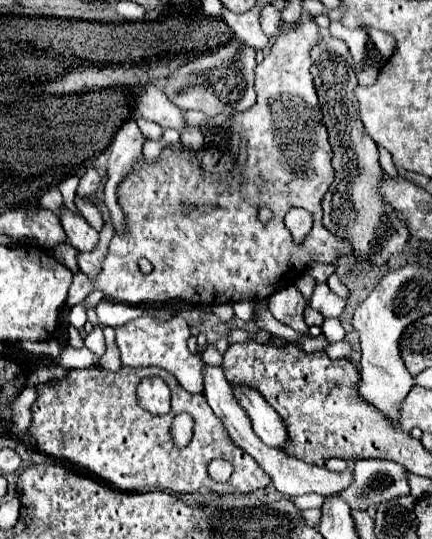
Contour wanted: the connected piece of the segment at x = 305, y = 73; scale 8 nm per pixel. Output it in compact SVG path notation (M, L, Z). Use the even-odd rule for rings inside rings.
M313 19L309 21L297 21L295 27L291 29L285 29L281 31L281 35L275 39L271 51L265 55L265 59L255 67L255 93L257 93L257 103L243 111L243 113L235 113L229 117L229 129L235 131L237 137L243 137L247 141L247 161L245 165L239 165L235 161L233 155L221 151L221 149L199 149L199 151L175 151L171 147L165 147L159 155L159 159L155 163L147 163L143 159L143 155L135 161L133 169L129 171L129 175L125 175L125 179L119 183L119 189L117 189L117 199L119 199L119 205L123 209L123 215L125 215L125 233L117 233L113 239L111 239L111 245L109 245L109 253L103 261L103 271L99 273L99 277L95 281L89 283L88 277L79 270L73 275L73 281L71 283L71 289L69 289L69 297L67 297L67 303L73 307L75 303L81 303L85 301L85 297L95 291L95 289L101 289L107 297L111 297L113 301L119 301L119 303L131 303L131 305L137 305L137 303L161 303L161 301L167 301L167 299L183 299L183 301L189 301L193 305L221 305L221 303L235 303L235 301L259 301L259 299L267 299L269 295L273 295L275 291L287 287L287 285L293 285L295 277L303 275L309 267L309 263L327 263L327 265L335 265L343 255L349 257L353 253L353 245L347 241L347 239L341 239L341 237L335 237L331 231L327 231L321 223L321 217L323 217L323 209L321 209L321 199L323 195L327 193L329 185L333 183L335 179L335 171L331 167L331 157L333 157L333 149L331 149L331 143L329 143L329 133L327 133L327 127L323 125L323 119L321 119L321 109L319 109L319 101L317 101L317 91L315 91L315 85L313 85L313 77L311 77L311 57L309 57L309 51L311 47L317 43L317 23ZM259 207L269 207L273 211L273 217L269 219L269 223L261 223L257 219L257 209ZM291 207L305 207L311 215L313 215L313 227L309 231L309 235L301 241L301 243L295 243L293 241L293 235L289 233L289 229L285 227L283 219L285 219L285 213L291 209ZM141 257L147 257L151 263L153 263L153 273L151 275L143 275L137 267L137 261Z

